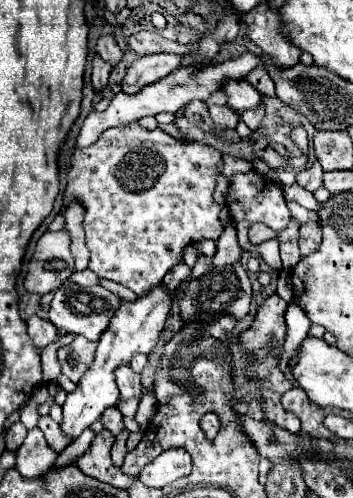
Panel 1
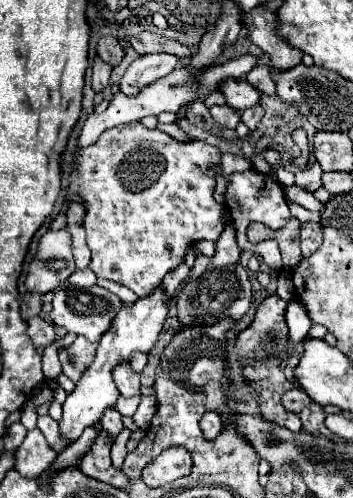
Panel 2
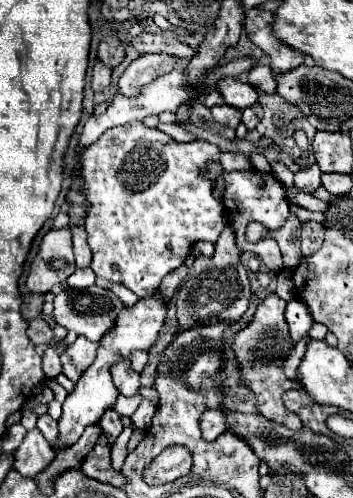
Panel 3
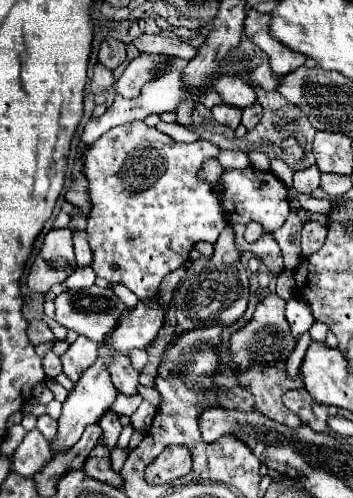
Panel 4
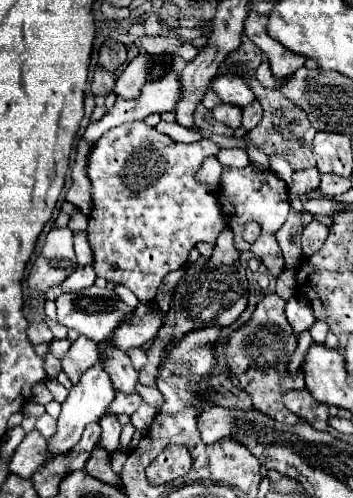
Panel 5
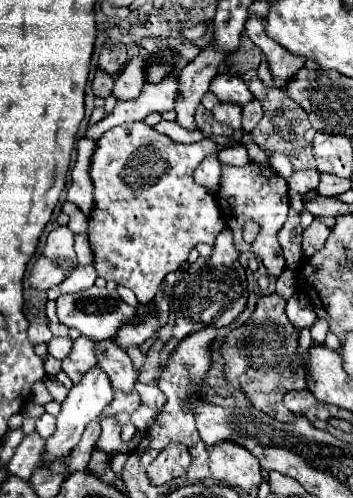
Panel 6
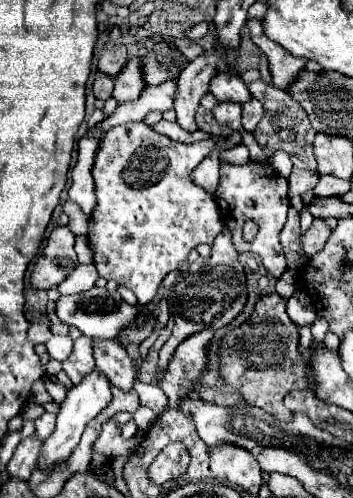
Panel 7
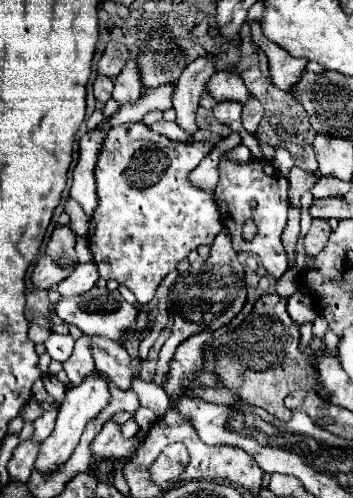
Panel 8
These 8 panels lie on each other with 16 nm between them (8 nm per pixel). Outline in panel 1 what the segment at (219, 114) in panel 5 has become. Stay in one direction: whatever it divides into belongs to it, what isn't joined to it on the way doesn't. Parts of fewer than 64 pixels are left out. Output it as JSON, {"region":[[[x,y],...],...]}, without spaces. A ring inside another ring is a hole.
{"region":[[[210,106],[208,112],[210,112],[210,118],[214,120],[214,124],[220,128],[234,128],[240,120],[238,112],[234,112],[232,108],[226,108],[226,106]]]}

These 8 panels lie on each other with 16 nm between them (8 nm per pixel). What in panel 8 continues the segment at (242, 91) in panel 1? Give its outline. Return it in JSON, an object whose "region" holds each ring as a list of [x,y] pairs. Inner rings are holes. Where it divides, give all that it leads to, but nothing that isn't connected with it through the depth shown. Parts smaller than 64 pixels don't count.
{"region":[[[216,70],[216,74],[210,78],[208,94],[212,94],[218,102],[234,100],[244,104],[250,98],[244,80],[238,74],[226,72],[226,70]]]}

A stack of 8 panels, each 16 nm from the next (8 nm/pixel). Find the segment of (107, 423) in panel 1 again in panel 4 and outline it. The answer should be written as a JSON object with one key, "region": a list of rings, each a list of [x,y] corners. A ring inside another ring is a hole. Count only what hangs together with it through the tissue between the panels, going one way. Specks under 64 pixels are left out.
{"region":[[[108,410],[108,412],[102,416],[102,420],[100,420],[98,424],[100,424],[100,428],[104,430],[104,432],[102,432],[104,444],[108,444],[108,448],[114,448],[114,446],[116,446],[116,440],[118,440],[118,436],[120,436],[120,432],[122,432],[120,416],[118,416],[116,412]]]}

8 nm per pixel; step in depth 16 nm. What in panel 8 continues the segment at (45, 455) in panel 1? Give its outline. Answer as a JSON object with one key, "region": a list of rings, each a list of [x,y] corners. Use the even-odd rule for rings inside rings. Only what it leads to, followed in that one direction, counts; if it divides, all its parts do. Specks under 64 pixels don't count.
{"region":[[[28,438],[18,444],[18,448],[14,450],[14,456],[8,462],[10,480],[26,482],[30,478],[34,470],[34,462],[38,458],[38,450],[40,450],[40,442],[34,438]]]}

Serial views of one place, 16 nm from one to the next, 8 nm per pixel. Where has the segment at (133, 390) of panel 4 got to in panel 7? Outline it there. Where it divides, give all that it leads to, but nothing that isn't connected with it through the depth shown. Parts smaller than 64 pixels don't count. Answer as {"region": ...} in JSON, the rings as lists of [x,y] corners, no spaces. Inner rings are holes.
{"region":[[[94,340],[94,356],[96,366],[106,372],[106,376],[112,380],[112,384],[124,392],[132,390],[132,384],[136,380],[136,370],[132,366],[130,356],[116,340]]]}

